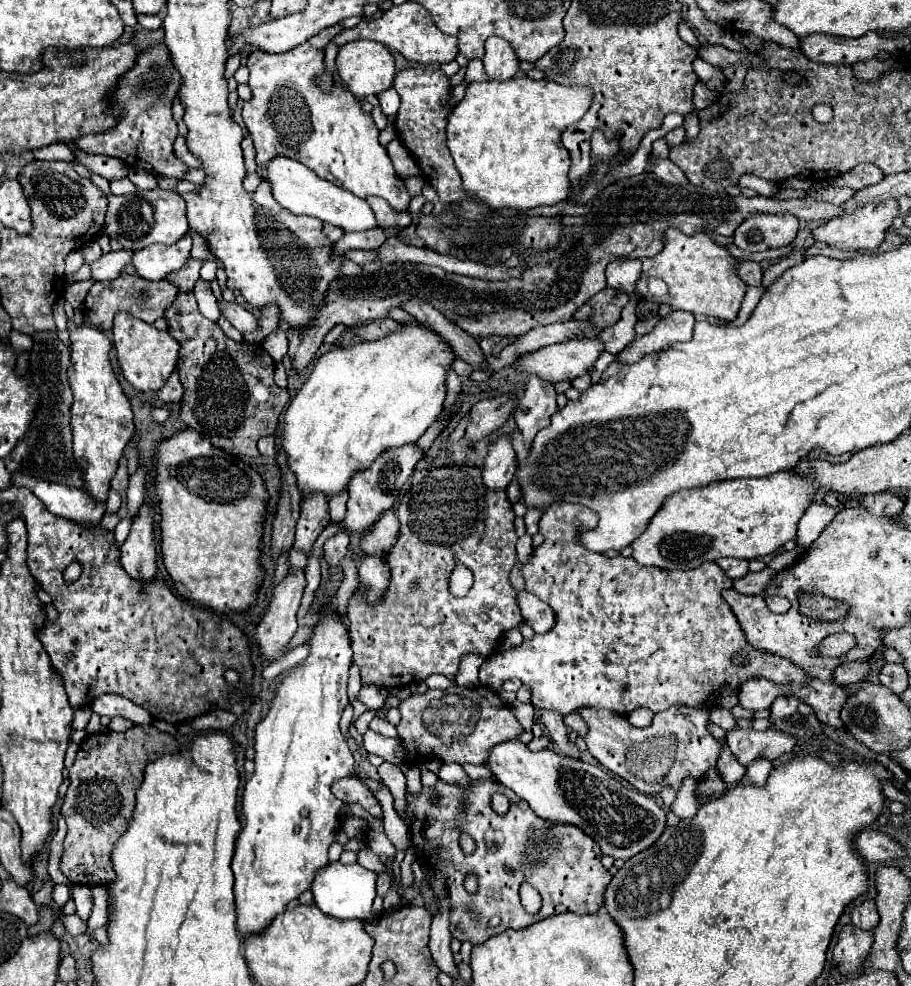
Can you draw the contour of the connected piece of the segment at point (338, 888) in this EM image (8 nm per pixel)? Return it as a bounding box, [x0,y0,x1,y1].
[312,861,378,919]

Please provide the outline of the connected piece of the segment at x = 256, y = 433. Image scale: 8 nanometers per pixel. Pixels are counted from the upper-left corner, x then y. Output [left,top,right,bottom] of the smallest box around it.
[166,293,290,457]

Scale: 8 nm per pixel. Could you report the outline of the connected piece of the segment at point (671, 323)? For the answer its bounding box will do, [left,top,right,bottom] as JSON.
[618,311,692,363]

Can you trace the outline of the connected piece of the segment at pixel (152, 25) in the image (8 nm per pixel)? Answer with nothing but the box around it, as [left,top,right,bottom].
[136,15,162,29]

